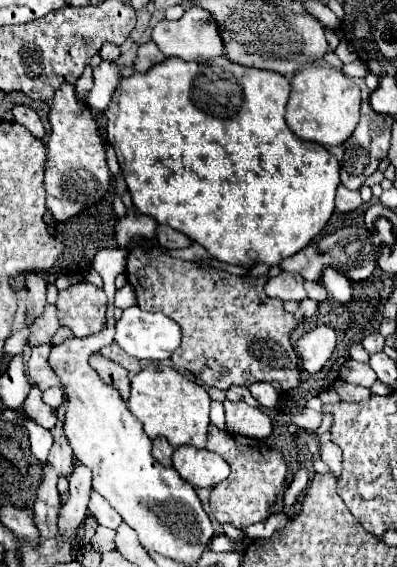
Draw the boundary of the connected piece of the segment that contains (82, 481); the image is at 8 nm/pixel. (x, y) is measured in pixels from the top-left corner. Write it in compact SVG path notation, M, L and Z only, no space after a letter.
M78 465L74 473L68 477L68 483L70 483L70 491L58 515L58 531L60 535L76 537L76 531L88 513L88 499L92 491L92 471L88 467Z

